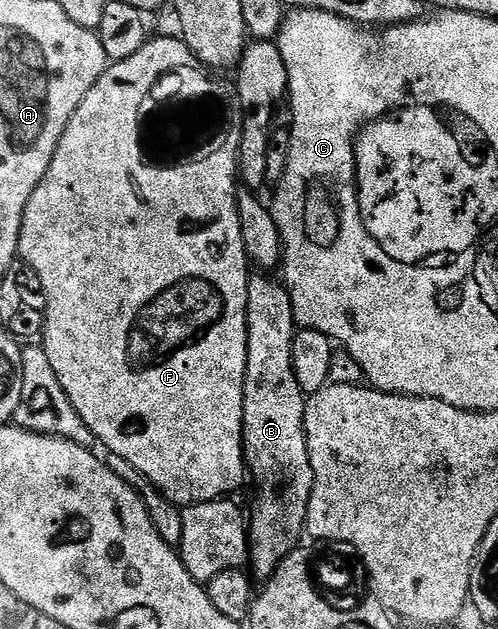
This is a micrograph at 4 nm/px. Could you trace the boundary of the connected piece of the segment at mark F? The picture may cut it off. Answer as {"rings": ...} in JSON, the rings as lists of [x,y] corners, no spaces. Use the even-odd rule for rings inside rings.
{"rings":[[[152,36],[149,37],[146,44],[142,44],[142,48],[138,48],[138,52],[134,52],[134,56],[126,56],[126,60],[113,62],[109,65],[107,72],[98,80],[98,84],[94,84],[94,88],[90,88],[90,92],[86,92],[86,100],[82,100],[82,104],[78,104],[78,112],[74,112],[70,124],[66,124],[66,132],[62,132],[62,140],[54,152],[54,160],[50,160],[50,168],[46,172],[42,184],[38,184],[34,196],[30,196],[30,204],[26,204],[26,212],[22,220],[22,232],[20,233],[19,253],[23,265],[34,268],[34,272],[38,272],[38,280],[42,280],[42,288],[46,292],[46,324],[44,325],[42,345],[51,366],[54,367],[55,374],[58,375],[58,384],[62,384],[62,392],[66,392],[70,404],[74,404],[74,412],[78,412],[78,416],[82,416],[86,428],[90,428],[90,432],[94,432],[97,443],[101,447],[105,446],[109,455],[122,457],[124,460],[128,460],[130,464],[134,464],[135,468],[138,468],[139,472],[146,476],[146,479],[156,490],[160,491],[173,505],[181,508],[235,495],[235,490],[243,484],[244,478],[246,482],[244,377],[246,376],[246,364],[248,363],[246,296],[248,295],[248,280],[250,277],[250,263],[248,261],[248,253],[244,247],[244,241],[242,240],[242,228],[238,228],[238,208],[236,207],[236,191],[238,189],[237,169],[226,166],[156,166],[160,164],[140,162],[139,151],[136,149],[136,113],[140,108],[140,102],[144,98],[144,93],[149,90],[148,85],[157,76],[164,74],[162,68],[169,67],[170,64],[186,64],[188,62],[197,61],[194,52],[190,52],[190,48],[185,44],[183,38],[179,36],[173,36],[173,38],[156,38],[156,36]]]}

